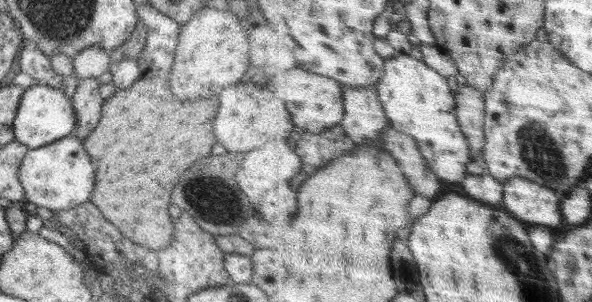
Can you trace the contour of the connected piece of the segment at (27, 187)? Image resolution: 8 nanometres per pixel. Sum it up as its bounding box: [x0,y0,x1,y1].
[18,136,94,210]

